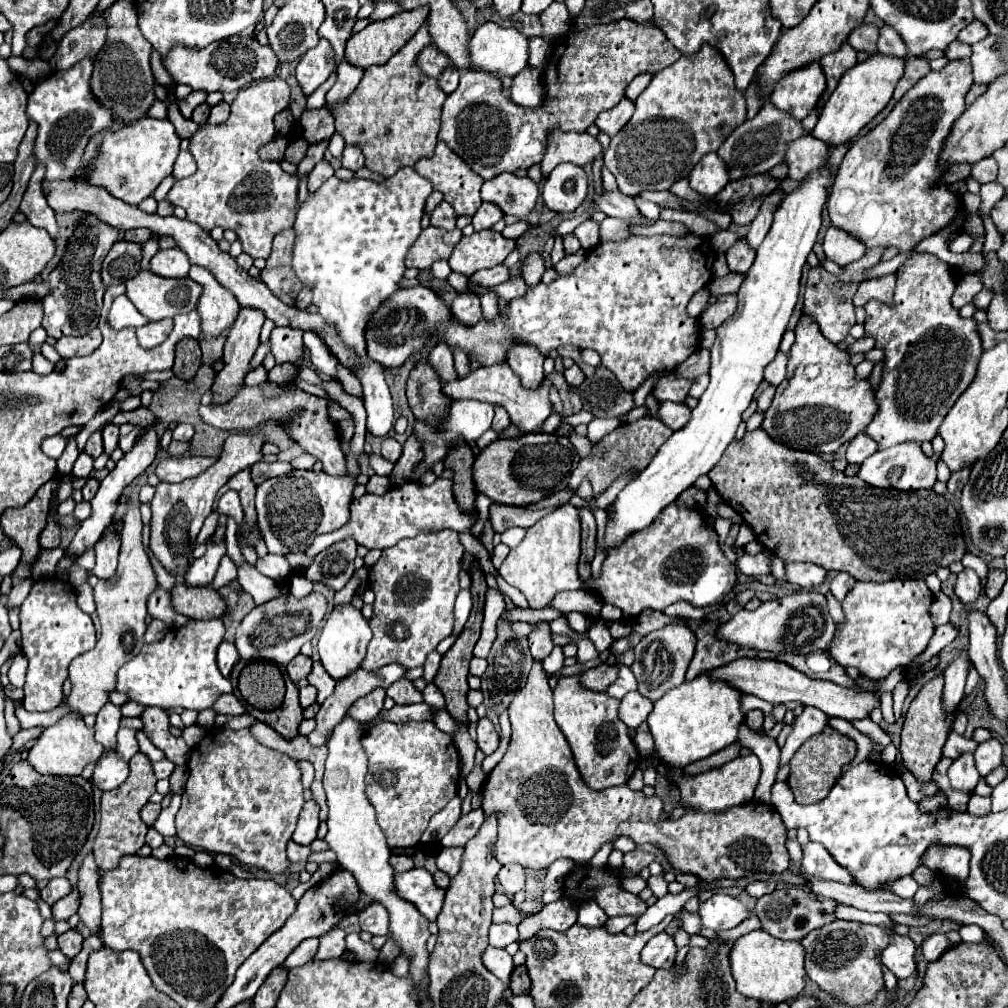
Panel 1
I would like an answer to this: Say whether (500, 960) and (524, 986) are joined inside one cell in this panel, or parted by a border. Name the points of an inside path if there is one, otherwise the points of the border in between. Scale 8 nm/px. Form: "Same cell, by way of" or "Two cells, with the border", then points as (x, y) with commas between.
Two cells, with the border (507, 987), (510, 985), (510, 978), (515, 966)

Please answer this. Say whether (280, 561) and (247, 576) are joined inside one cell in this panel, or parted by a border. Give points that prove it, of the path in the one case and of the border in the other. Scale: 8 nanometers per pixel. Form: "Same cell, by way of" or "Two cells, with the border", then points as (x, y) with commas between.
Two cells, with the border (255, 567), (256, 570), (258, 570), (258, 572), (261, 572), (264, 576), (267, 576), (272, 580), (288, 581)

